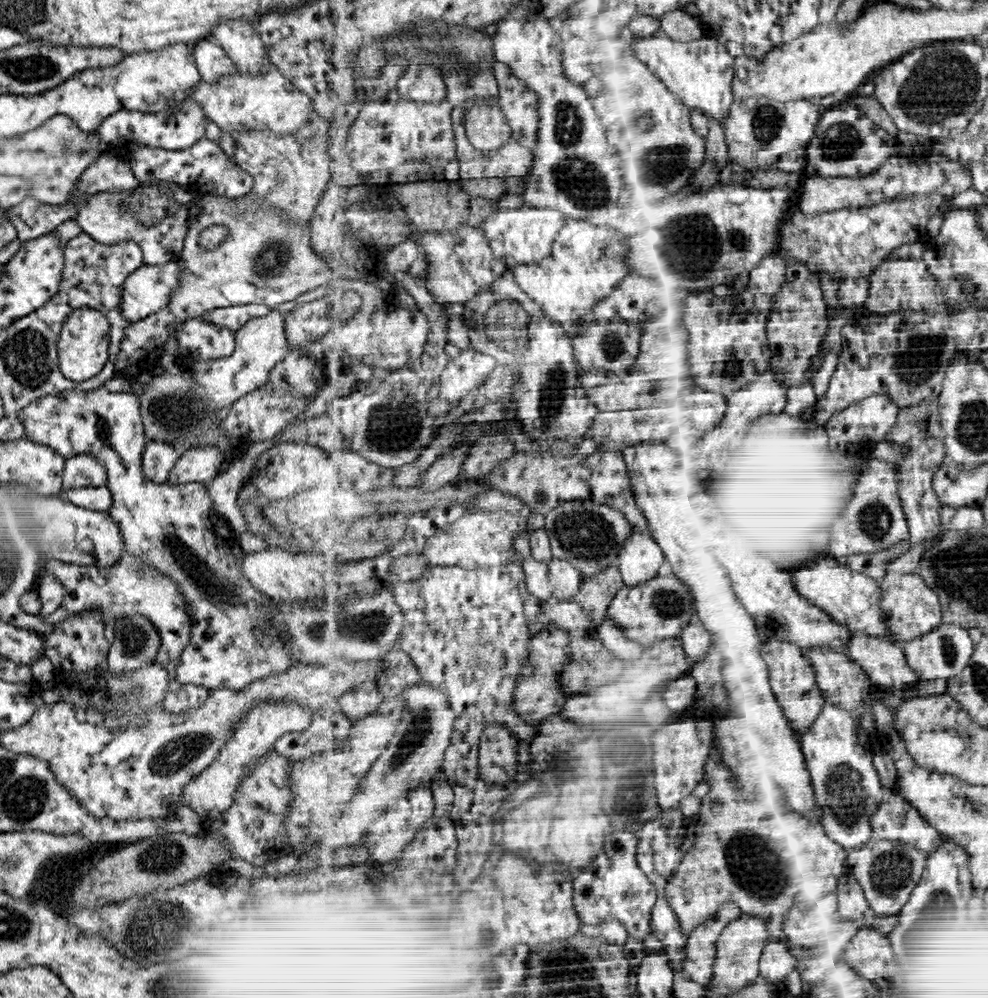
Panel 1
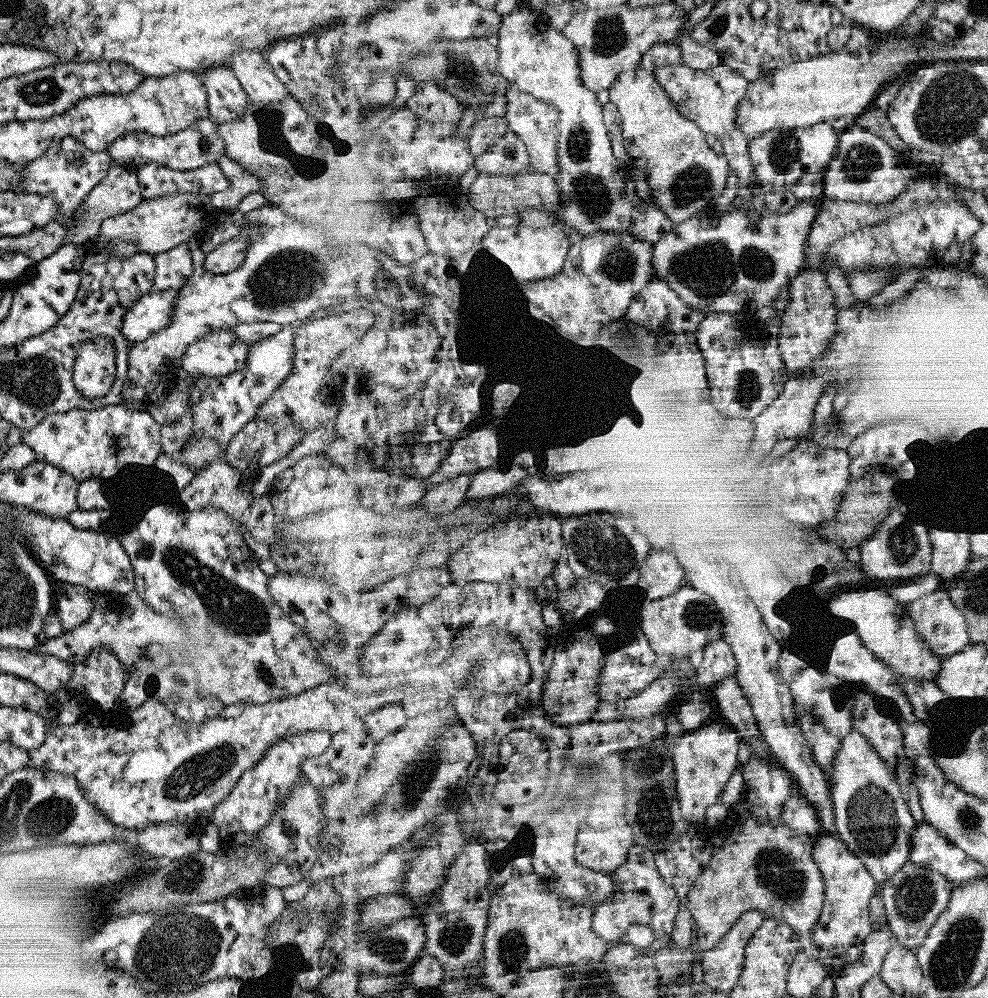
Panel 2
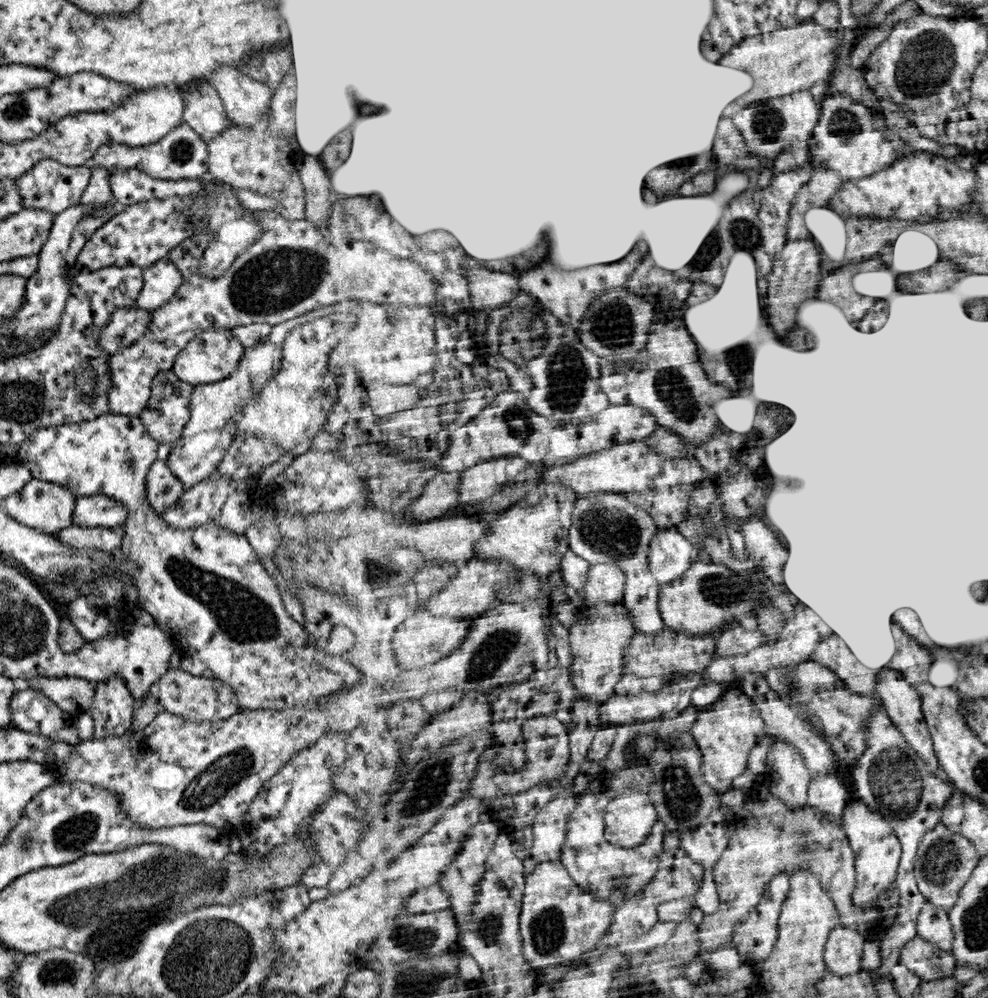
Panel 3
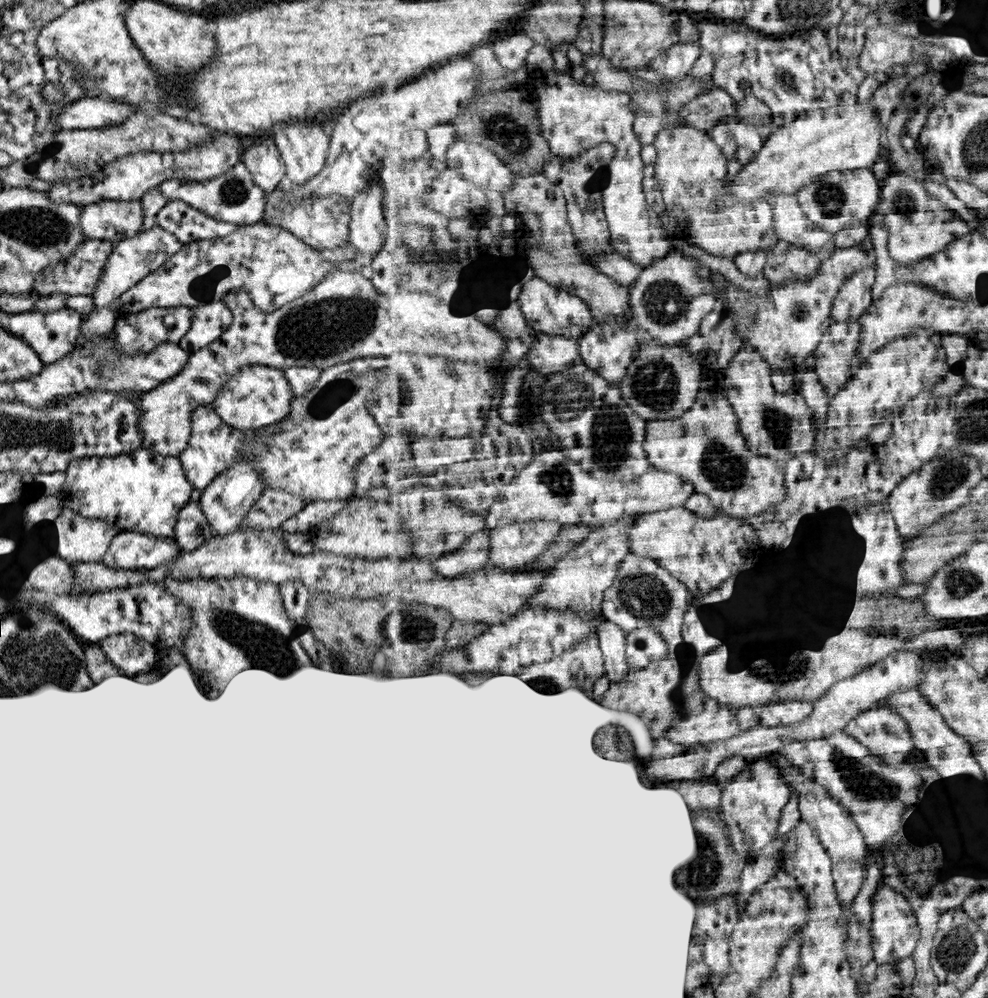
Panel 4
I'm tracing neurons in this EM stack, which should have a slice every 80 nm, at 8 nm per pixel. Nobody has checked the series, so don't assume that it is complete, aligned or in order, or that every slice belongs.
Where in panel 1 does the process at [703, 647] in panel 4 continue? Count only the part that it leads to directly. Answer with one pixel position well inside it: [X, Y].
[641, 559]

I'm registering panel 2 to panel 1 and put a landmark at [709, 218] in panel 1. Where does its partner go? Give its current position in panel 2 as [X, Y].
[727, 243]

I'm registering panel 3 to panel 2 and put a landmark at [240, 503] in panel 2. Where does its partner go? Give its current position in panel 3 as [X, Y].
[245, 508]

